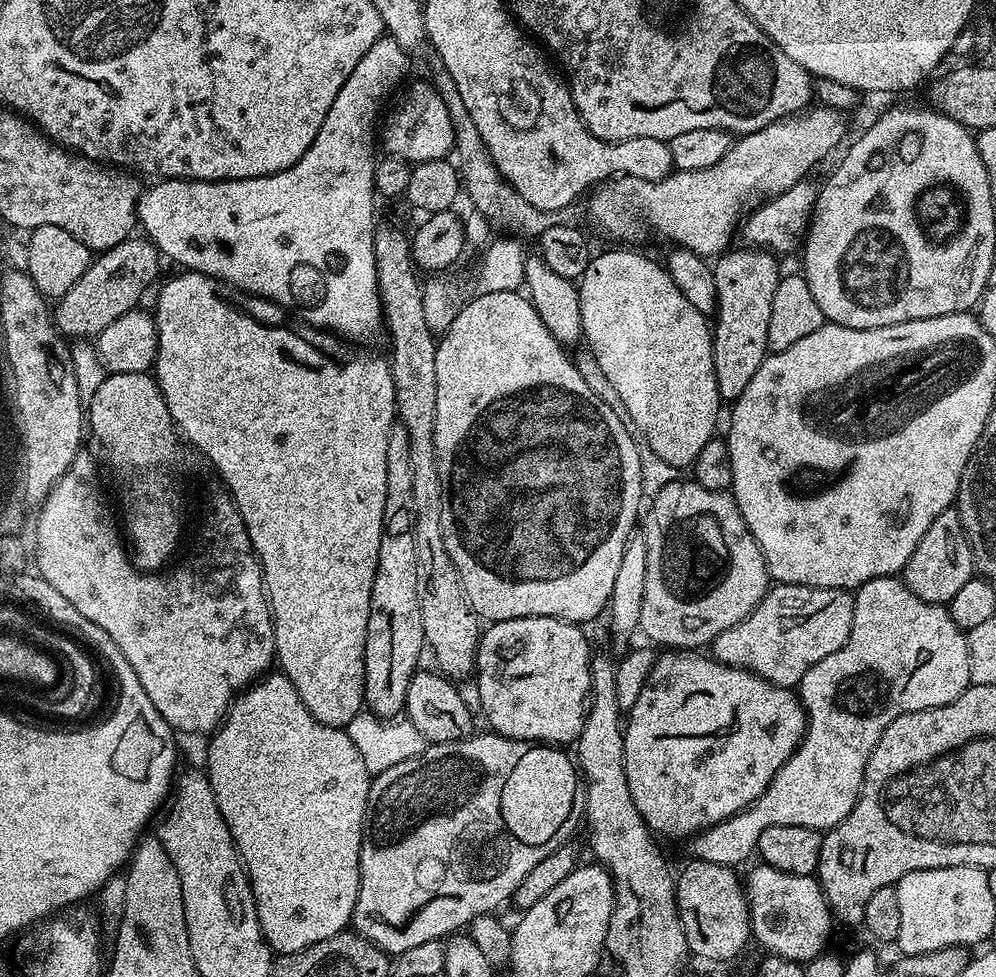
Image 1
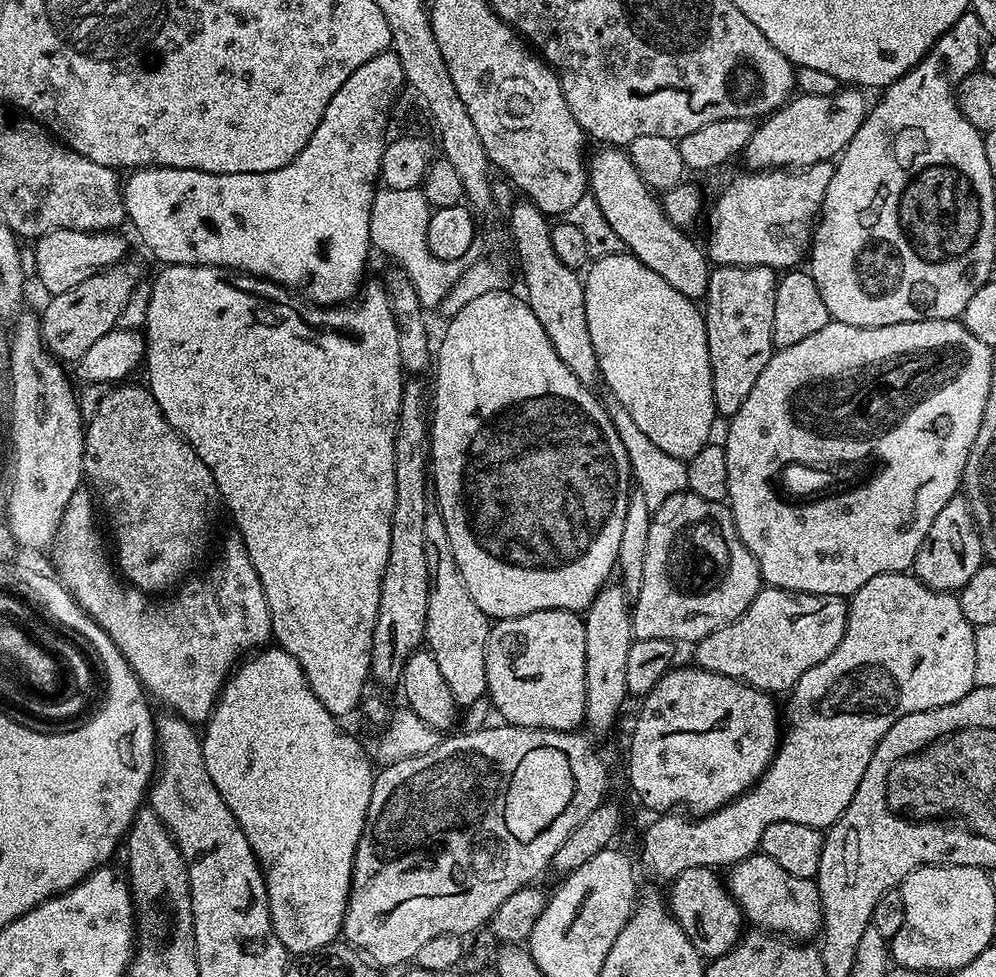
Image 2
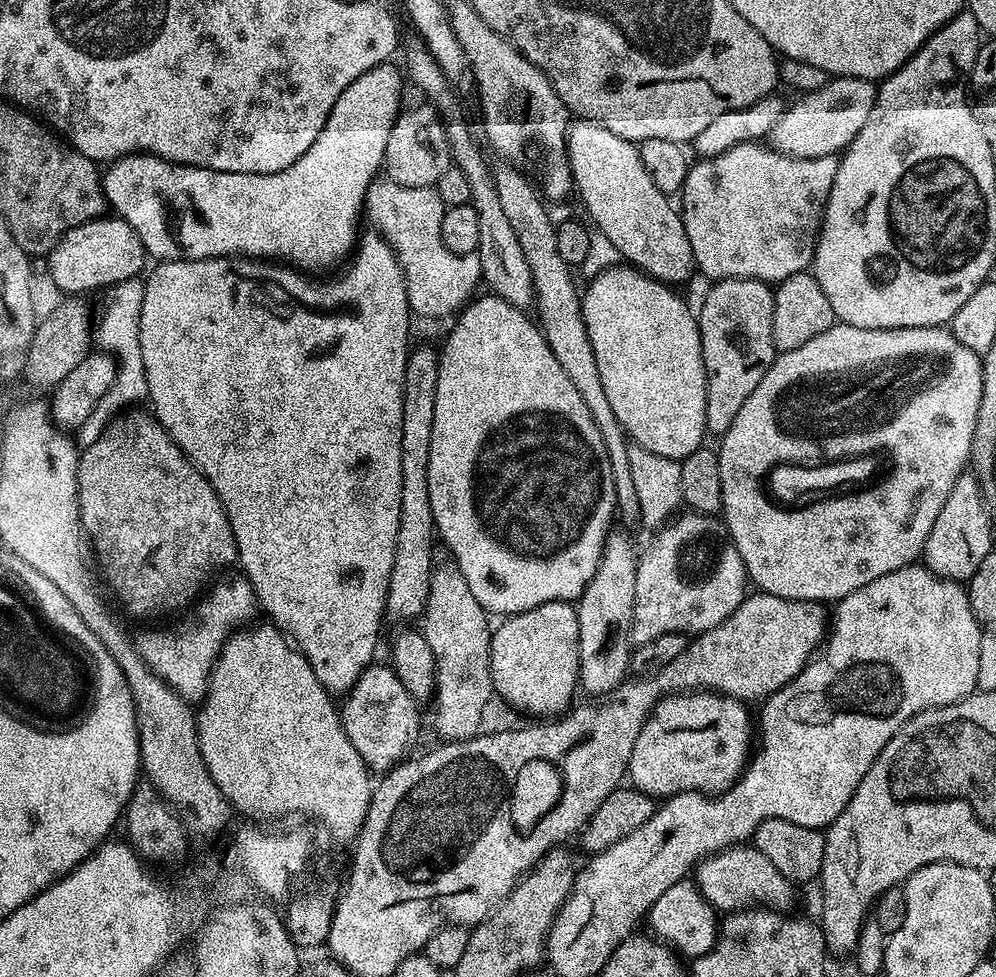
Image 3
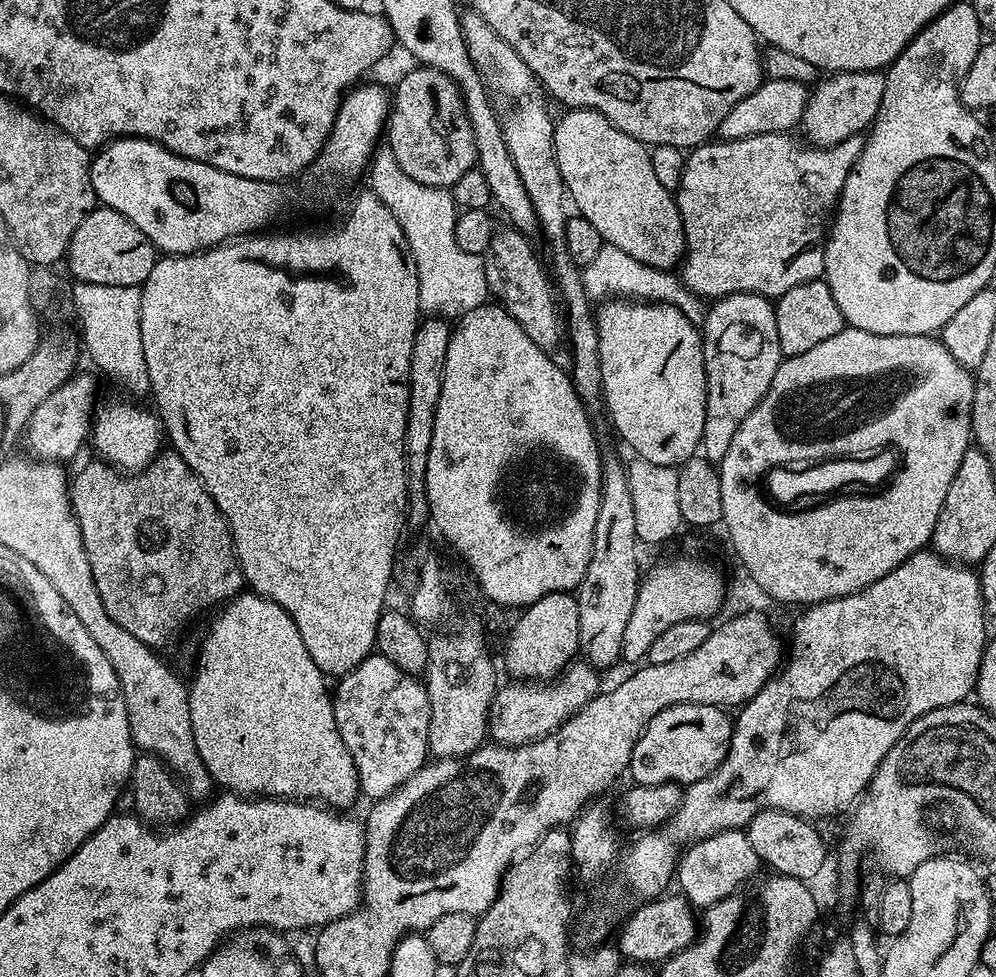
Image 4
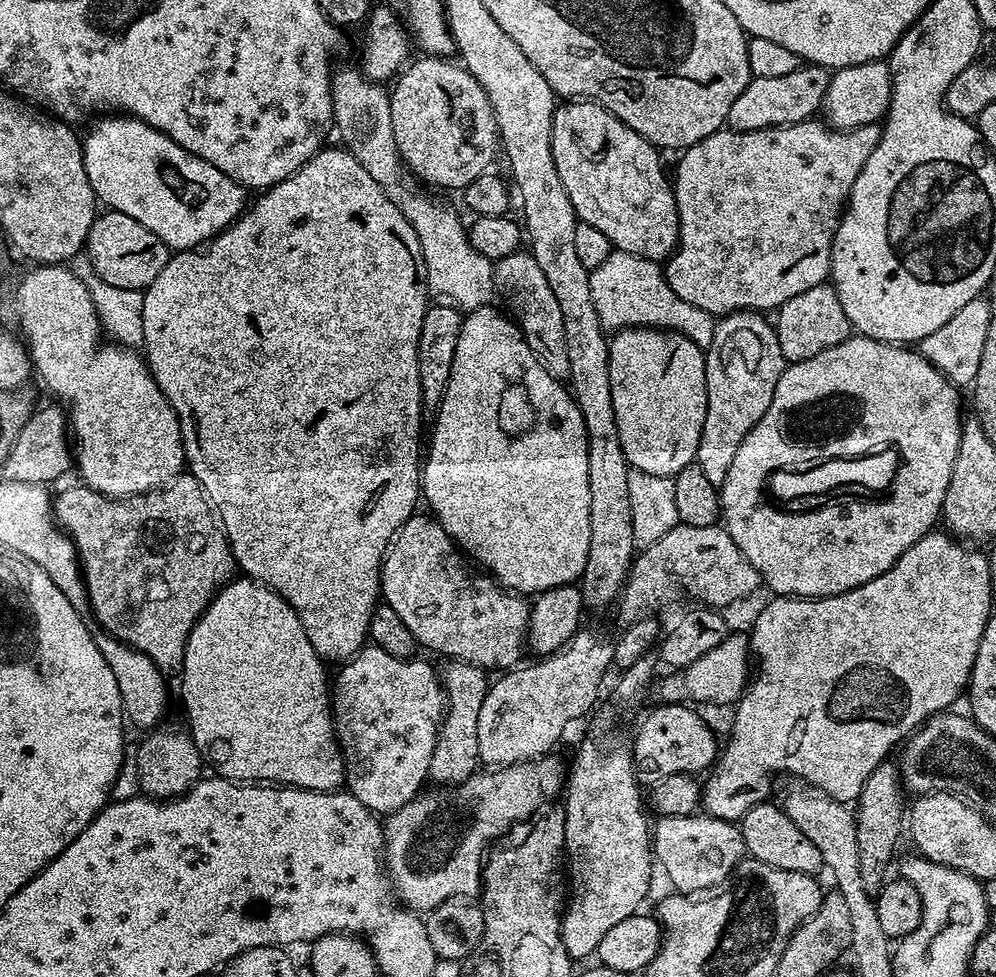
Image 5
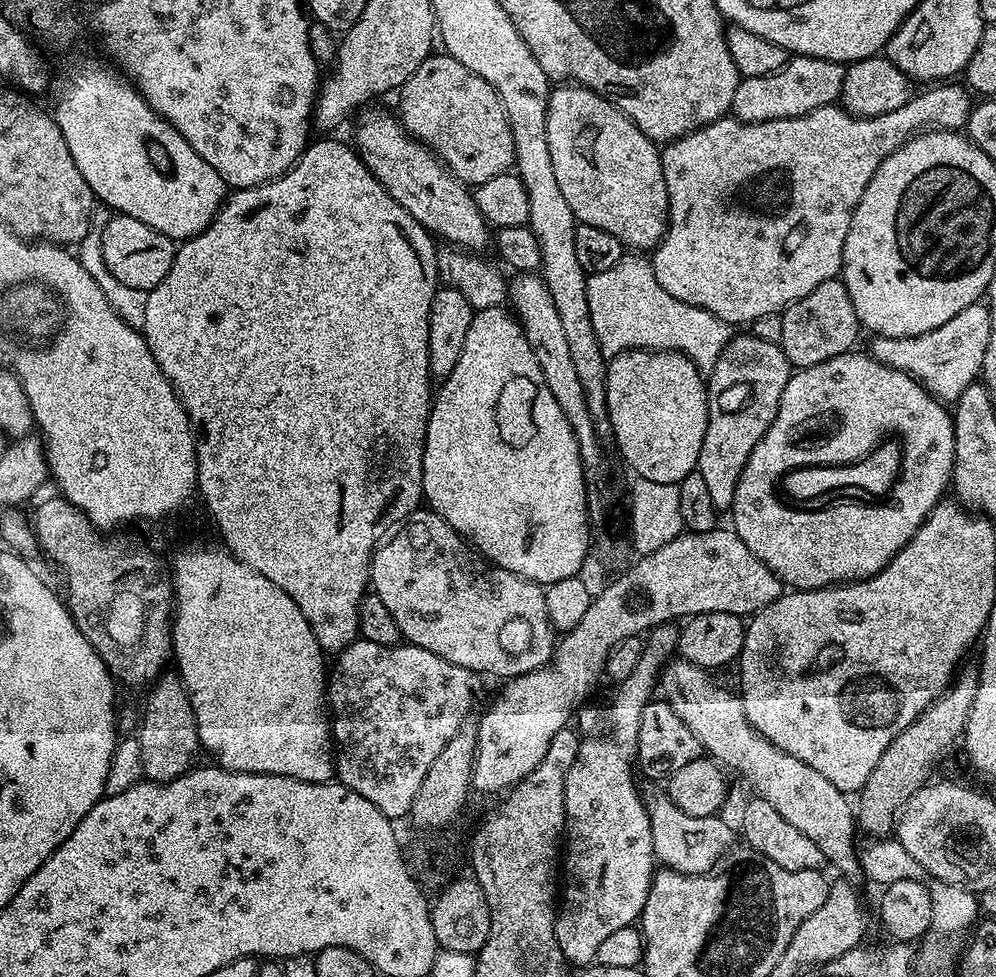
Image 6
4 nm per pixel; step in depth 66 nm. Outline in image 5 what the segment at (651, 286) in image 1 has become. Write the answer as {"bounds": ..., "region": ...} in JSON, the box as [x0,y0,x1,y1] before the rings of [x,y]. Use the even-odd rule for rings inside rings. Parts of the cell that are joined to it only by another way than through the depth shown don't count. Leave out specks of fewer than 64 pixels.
{"bounds":[608,326,708,478],"region":[[[629,326],[619,329],[609,339],[608,353],[610,354],[610,398],[614,398],[614,418],[618,422],[618,438],[622,442],[624,456],[628,459],[629,465],[632,468],[642,470],[646,474],[658,474],[659,476],[671,476],[675,478],[683,468],[694,463],[698,454],[698,442],[702,438],[702,426],[706,422],[708,395],[706,394],[705,349],[698,347],[693,340],[686,338],[681,332]]]}

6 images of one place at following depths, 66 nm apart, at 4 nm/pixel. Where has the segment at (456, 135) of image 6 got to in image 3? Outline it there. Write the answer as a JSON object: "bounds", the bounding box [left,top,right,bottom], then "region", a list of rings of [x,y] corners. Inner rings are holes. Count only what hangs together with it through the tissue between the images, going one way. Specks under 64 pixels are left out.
{"bounds":[382,102,450,188],"region":[[[427,102],[419,103],[413,108],[405,107],[396,117],[390,138],[386,138],[382,168],[386,176],[399,186],[431,188],[450,167],[448,135],[439,112]]]}

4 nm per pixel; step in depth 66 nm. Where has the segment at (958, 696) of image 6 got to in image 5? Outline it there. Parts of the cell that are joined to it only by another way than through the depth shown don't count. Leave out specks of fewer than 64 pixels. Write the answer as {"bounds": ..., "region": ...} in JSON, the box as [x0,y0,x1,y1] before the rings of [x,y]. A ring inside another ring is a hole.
{"bounds":[854,760,904,895],"region":[[[890,760],[884,761],[871,772],[856,801],[854,812],[857,824],[860,874],[866,892],[876,895],[887,881],[887,874],[894,848],[904,830],[904,809],[902,810],[904,790],[899,776],[899,767]]]}

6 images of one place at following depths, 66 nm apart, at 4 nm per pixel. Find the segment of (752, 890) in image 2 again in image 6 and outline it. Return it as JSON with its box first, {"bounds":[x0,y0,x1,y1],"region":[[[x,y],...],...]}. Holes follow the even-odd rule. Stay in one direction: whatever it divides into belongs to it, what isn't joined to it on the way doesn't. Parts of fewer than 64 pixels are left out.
{"bounds":[641,784,736,876],"region":[[[656,784],[646,786],[643,787],[641,796],[650,818],[652,851],[657,861],[669,871],[686,873],[688,876],[711,873],[721,863],[720,858],[733,838],[736,838],[733,825],[731,828],[719,815],[691,818],[675,806],[663,787]]]}

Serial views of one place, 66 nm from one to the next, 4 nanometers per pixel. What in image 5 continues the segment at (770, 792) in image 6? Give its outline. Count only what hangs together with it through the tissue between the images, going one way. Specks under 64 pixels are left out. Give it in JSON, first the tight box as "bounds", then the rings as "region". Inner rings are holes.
{"bounds":[782,782,876,915],"region":[[[792,782],[788,792],[782,799],[783,810],[810,842],[817,846],[827,871],[830,870],[834,876],[836,890],[842,894],[849,907],[849,915],[852,914],[852,908],[876,908],[873,895],[866,892],[862,883],[857,824],[853,811],[843,801],[834,800],[820,788],[803,782]]]}

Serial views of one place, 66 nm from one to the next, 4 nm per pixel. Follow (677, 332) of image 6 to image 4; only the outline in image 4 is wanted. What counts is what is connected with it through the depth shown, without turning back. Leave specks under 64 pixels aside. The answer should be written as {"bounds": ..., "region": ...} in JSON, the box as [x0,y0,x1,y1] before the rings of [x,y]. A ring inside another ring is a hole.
{"bounds":[582,244,705,326],"region":[[[604,244],[593,262],[586,264],[582,271],[584,289],[594,302],[605,298],[631,298],[637,302],[673,304],[675,308],[682,310],[682,314],[686,314],[686,318],[690,318],[692,324],[700,326],[704,323],[705,301],[695,296],[675,271],[638,262],[638,258],[630,258],[630,254],[609,244]]]}

